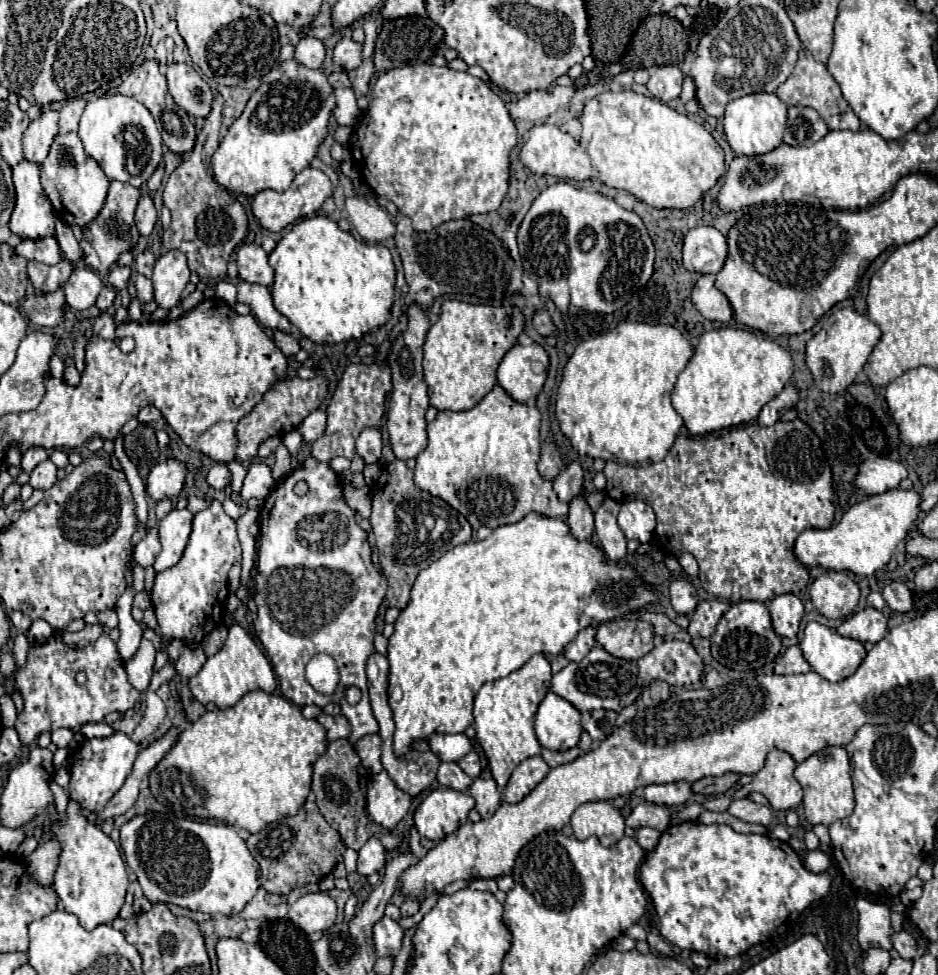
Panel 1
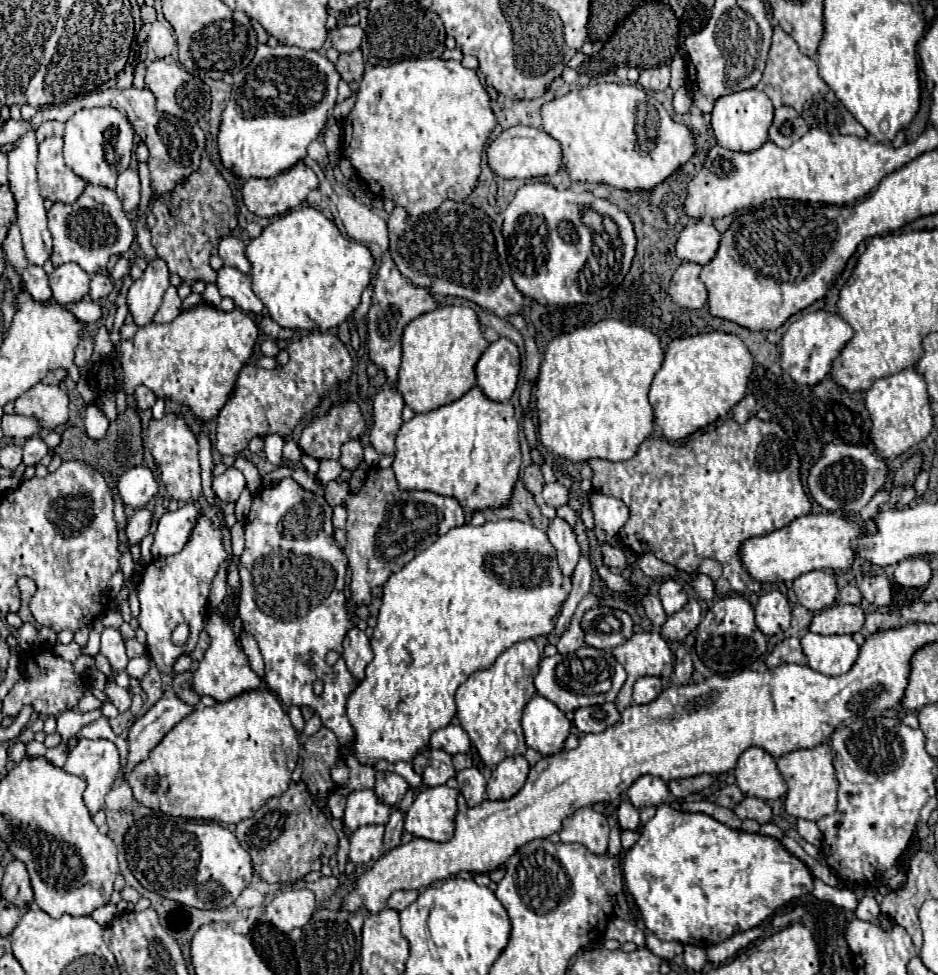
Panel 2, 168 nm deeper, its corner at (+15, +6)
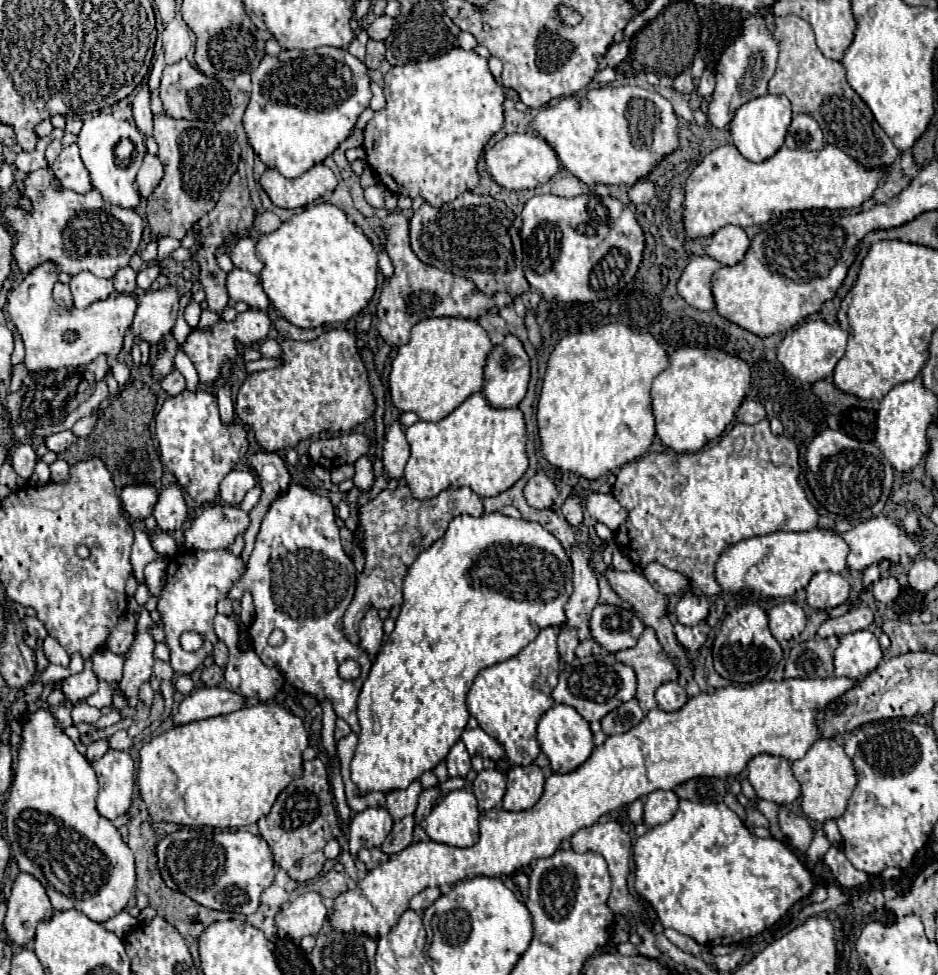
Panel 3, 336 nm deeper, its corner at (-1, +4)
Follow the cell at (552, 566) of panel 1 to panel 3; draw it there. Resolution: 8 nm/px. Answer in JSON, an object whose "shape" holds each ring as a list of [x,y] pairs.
{"shape":[[[498,512],[494,514],[484,514],[480,518],[472,516],[458,516],[450,522],[448,532],[426,552],[422,552],[412,568],[408,570],[404,578],[404,604],[400,610],[400,616],[396,618],[396,628],[390,634],[388,642],[384,644],[382,652],[376,656],[372,670],[366,678],[366,684],[362,686],[362,692],[358,696],[358,720],[360,720],[360,742],[356,748],[356,756],[350,764],[352,770],[352,782],[362,790],[382,790],[390,792],[394,788],[408,788],[410,782],[418,780],[422,772],[434,770],[442,760],[446,760],[450,748],[460,740],[462,730],[466,728],[466,722],[470,718],[468,708],[466,708],[466,694],[476,678],[476,674],[488,666],[494,666],[498,662],[504,662],[512,656],[516,656],[528,642],[536,638],[536,634],[542,628],[548,626],[562,626],[566,624],[566,614],[564,614],[564,604],[568,602],[572,594],[572,562],[568,554],[564,552],[562,544],[546,532],[538,522],[526,522],[526,520],[514,520],[508,516],[502,516]]]}

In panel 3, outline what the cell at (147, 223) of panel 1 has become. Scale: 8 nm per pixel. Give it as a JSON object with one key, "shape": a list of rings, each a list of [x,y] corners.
{"shape":[[[146,154],[144,164],[138,170],[138,178],[136,178],[140,198],[148,200],[148,196],[154,192],[154,188],[156,188],[156,184],[160,184],[160,180],[162,180],[162,164],[160,164],[160,160],[156,156]]]}

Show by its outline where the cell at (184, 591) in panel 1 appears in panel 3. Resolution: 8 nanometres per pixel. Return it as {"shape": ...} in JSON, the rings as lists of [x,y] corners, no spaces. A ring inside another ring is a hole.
{"shape":[[[228,548],[220,550],[206,550],[206,552],[182,552],[168,560],[166,568],[166,584],[158,596],[158,612],[162,616],[166,646],[170,648],[170,666],[176,674],[192,674],[206,656],[212,654],[214,644],[218,642],[214,634],[214,616],[216,616],[216,602],[228,596],[228,590],[234,582],[244,574],[244,564],[240,556],[232,554]],[[182,632],[200,632],[204,634],[204,646],[198,652],[184,652],[180,646]]]}

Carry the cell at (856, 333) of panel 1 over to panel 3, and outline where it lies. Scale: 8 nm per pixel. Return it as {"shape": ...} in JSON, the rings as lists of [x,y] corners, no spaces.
{"shape":[[[810,320],[786,336],[778,346],[778,360],[782,366],[798,380],[814,384],[818,380],[826,380],[832,376],[838,360],[844,356],[848,332],[838,324],[826,324],[824,320]]]}

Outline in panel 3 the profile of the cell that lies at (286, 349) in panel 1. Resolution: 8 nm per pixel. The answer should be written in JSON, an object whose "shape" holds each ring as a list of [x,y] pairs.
{"shape":[[[280,318],[276,324],[276,330],[282,338],[290,338],[290,340],[314,340],[316,336],[322,334],[322,328],[314,328],[314,330],[304,330],[304,328],[298,328],[294,324],[290,324],[288,320]]]}

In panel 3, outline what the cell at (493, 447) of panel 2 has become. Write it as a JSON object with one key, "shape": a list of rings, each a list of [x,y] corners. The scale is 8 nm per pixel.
{"shape":[[[482,392],[472,394],[468,400],[464,400],[454,412],[450,412],[440,422],[416,422],[406,430],[406,438],[410,444],[410,460],[404,470],[404,478],[408,488],[412,490],[412,496],[418,500],[434,498],[448,486],[460,488],[470,486],[480,498],[492,498],[502,492],[506,492],[510,486],[514,486],[528,468],[528,454],[526,454],[526,422],[520,408],[494,408],[488,404]]]}

